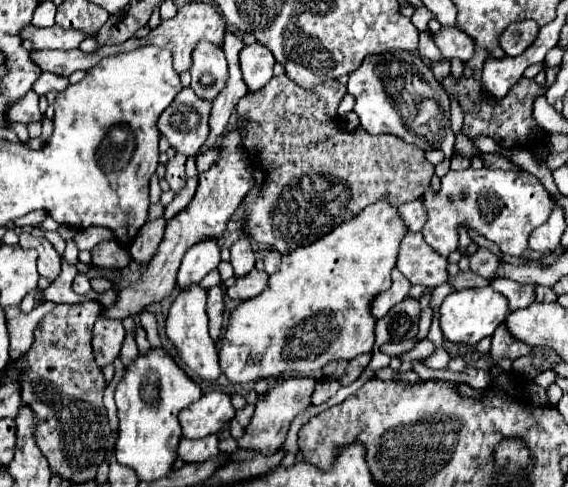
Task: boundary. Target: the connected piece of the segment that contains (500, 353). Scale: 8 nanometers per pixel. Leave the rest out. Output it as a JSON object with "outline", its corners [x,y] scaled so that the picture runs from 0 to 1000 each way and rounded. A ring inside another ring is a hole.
{"outline":[[[887,665],[873,674],[873,686],[866,686],[866,710],[863,710],[863,735],[866,747],[877,747],[880,735],[898,735],[908,739],[915,731],[926,731],[937,719],[937,710],[908,698]]]}

